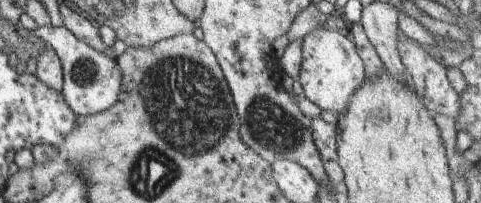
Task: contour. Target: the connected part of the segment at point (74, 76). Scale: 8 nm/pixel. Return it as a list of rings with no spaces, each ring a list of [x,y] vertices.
[[[64,26],[39,27],[33,33],[37,39],[44,40],[56,52],[63,67],[63,90],[66,104],[80,118],[98,115],[116,103],[120,93],[122,74],[116,59],[108,58],[104,52],[98,52],[81,42]]]

